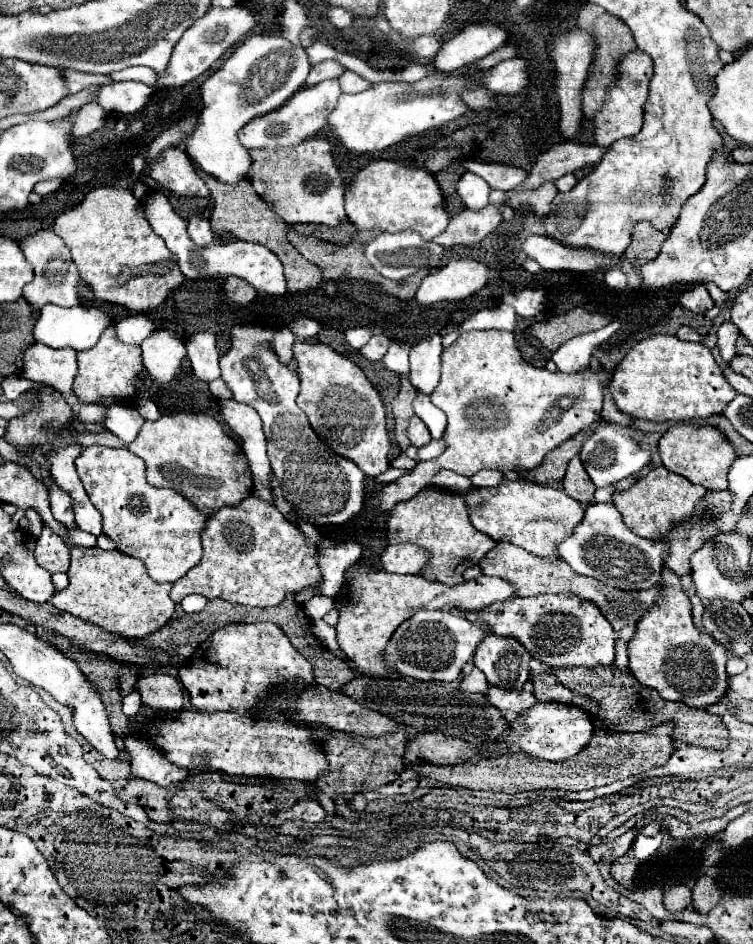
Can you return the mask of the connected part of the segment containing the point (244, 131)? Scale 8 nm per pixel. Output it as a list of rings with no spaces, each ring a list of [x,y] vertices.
[[[328,79],[328,81],[322,81],[314,87],[302,87],[280,109],[248,121],[240,129],[240,143],[244,147],[250,147],[250,149],[254,149],[254,147],[260,149],[260,147],[292,147],[292,145],[298,145],[304,139],[322,131],[322,127],[326,125],[326,117],[334,109],[334,101],[338,99],[340,93],[342,91],[340,91],[338,79]]]

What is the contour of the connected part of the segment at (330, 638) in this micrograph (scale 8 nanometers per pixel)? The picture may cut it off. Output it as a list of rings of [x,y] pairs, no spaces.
[[[320,619],[320,621],[314,621],[312,633],[314,633],[330,651],[334,651],[334,649],[338,647],[338,643],[336,643],[336,629],[334,629],[334,627],[328,627],[322,619]]]

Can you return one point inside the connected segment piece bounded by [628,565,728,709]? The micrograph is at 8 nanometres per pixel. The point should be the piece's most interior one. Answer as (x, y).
(667, 653)

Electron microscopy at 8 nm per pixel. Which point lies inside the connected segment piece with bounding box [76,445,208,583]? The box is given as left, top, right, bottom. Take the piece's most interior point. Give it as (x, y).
(159, 526)

